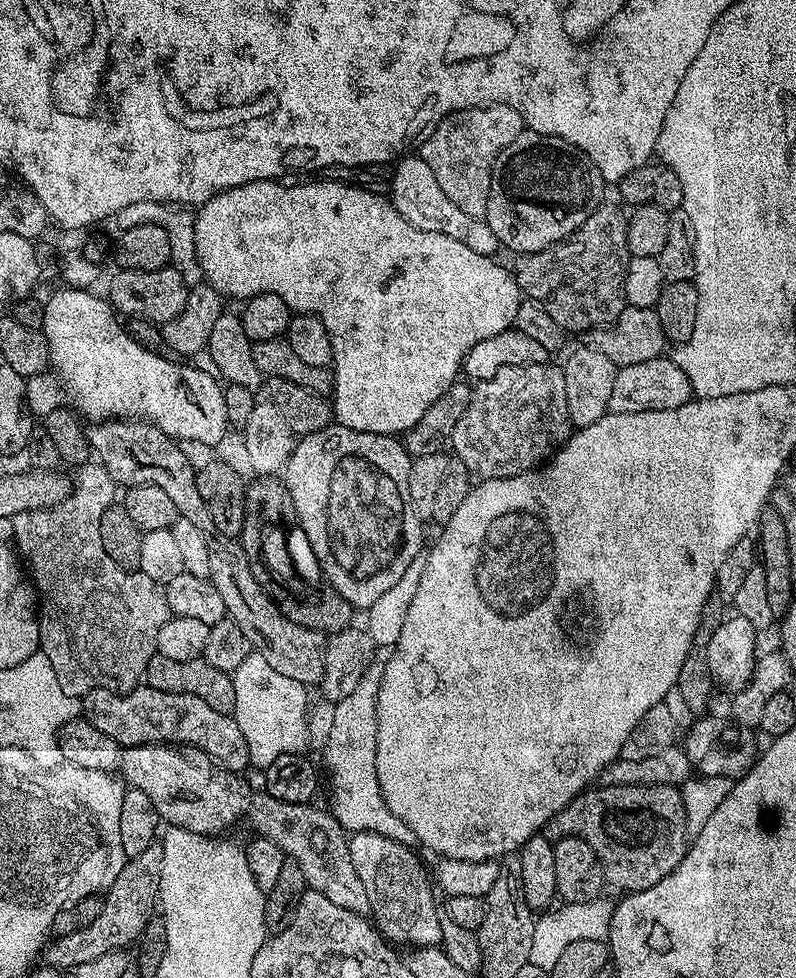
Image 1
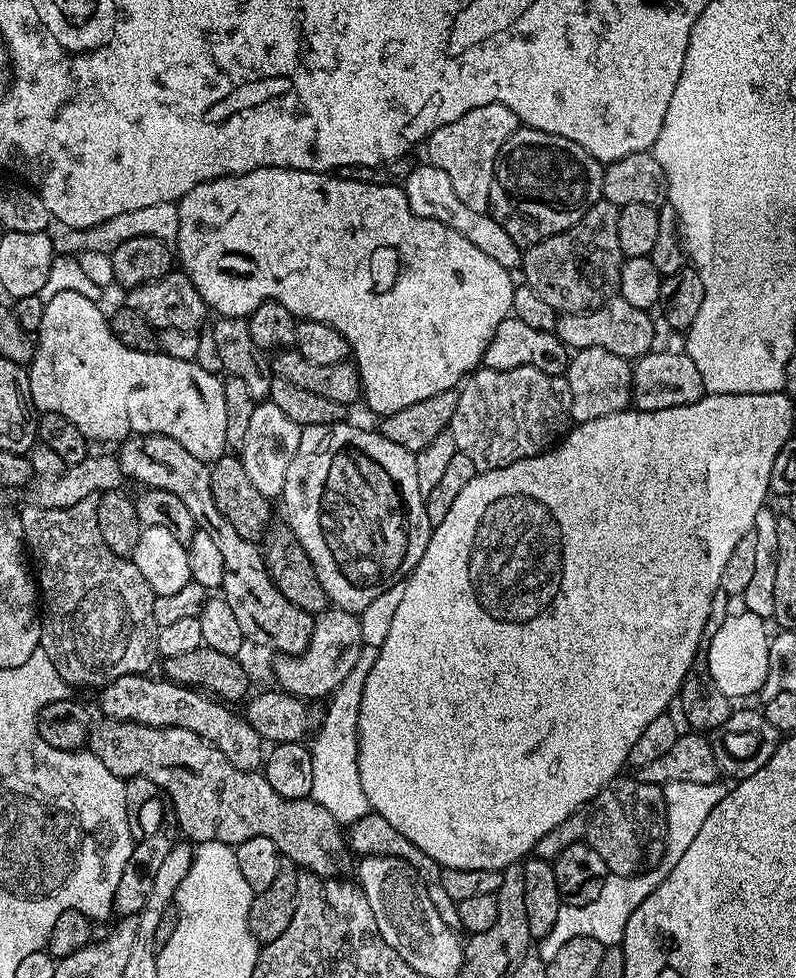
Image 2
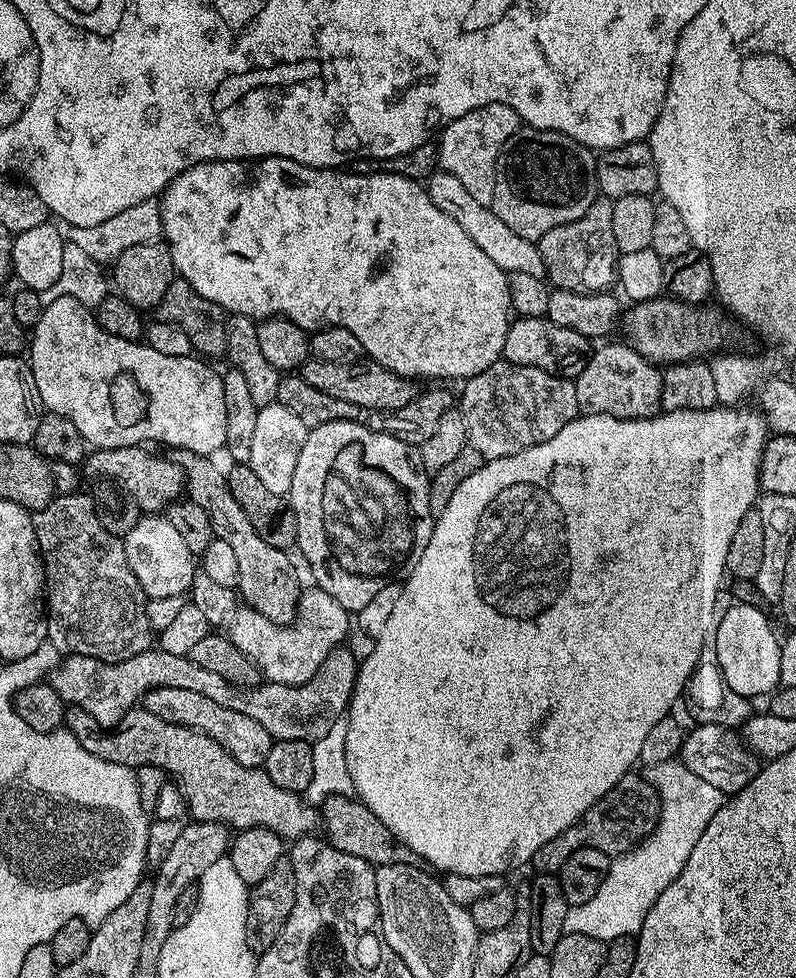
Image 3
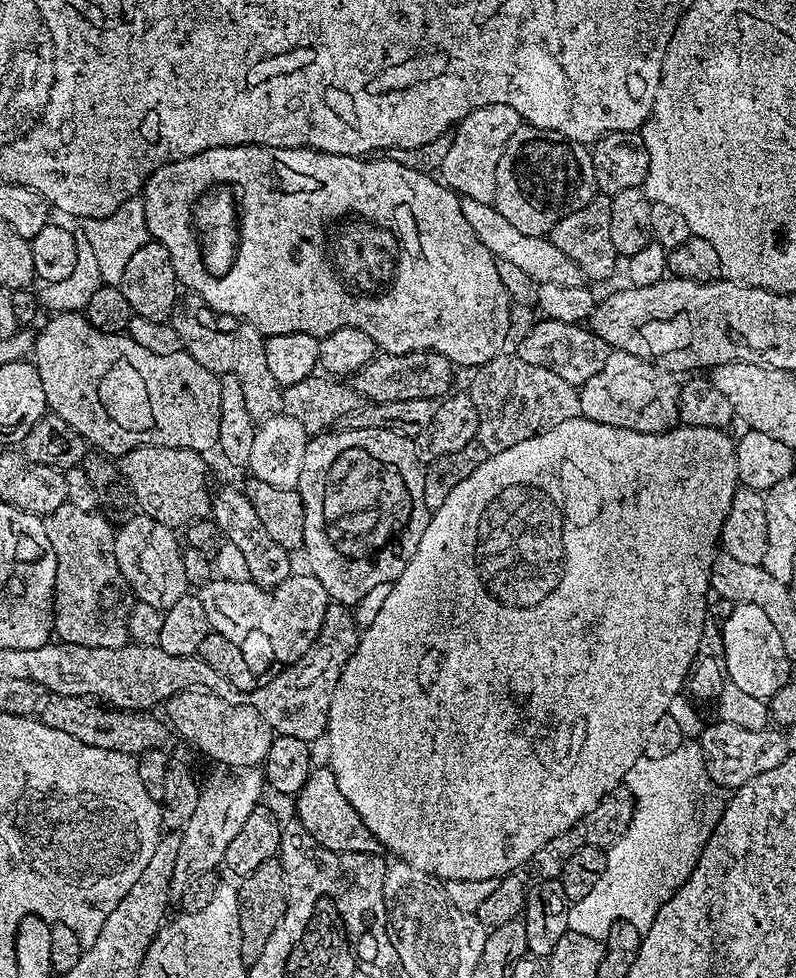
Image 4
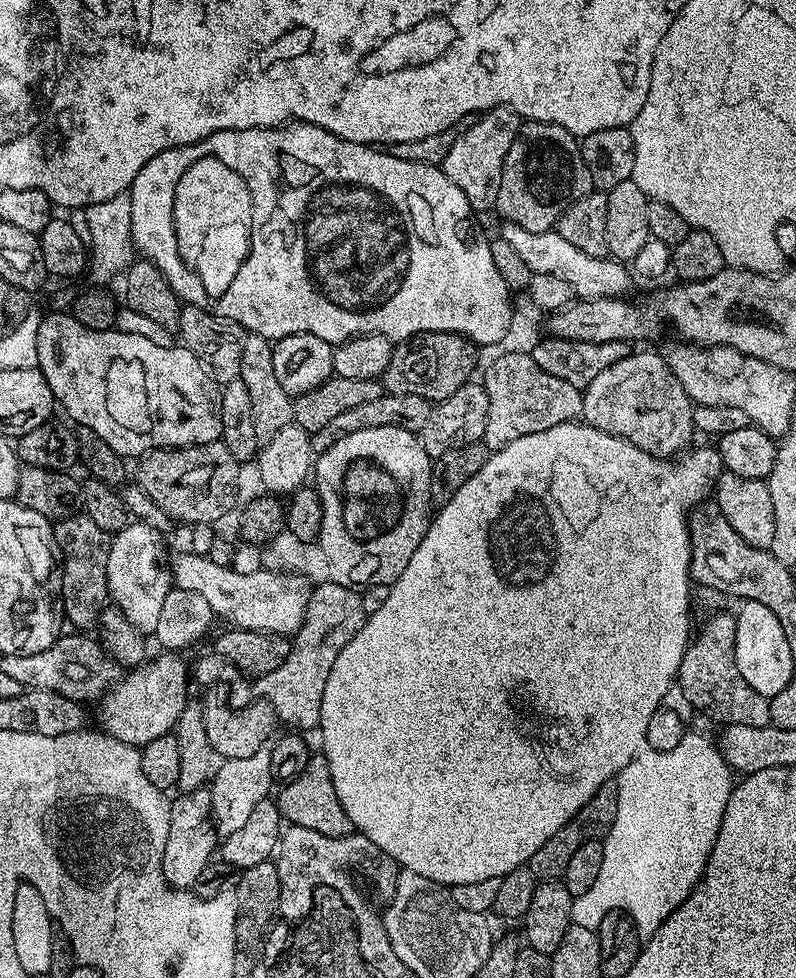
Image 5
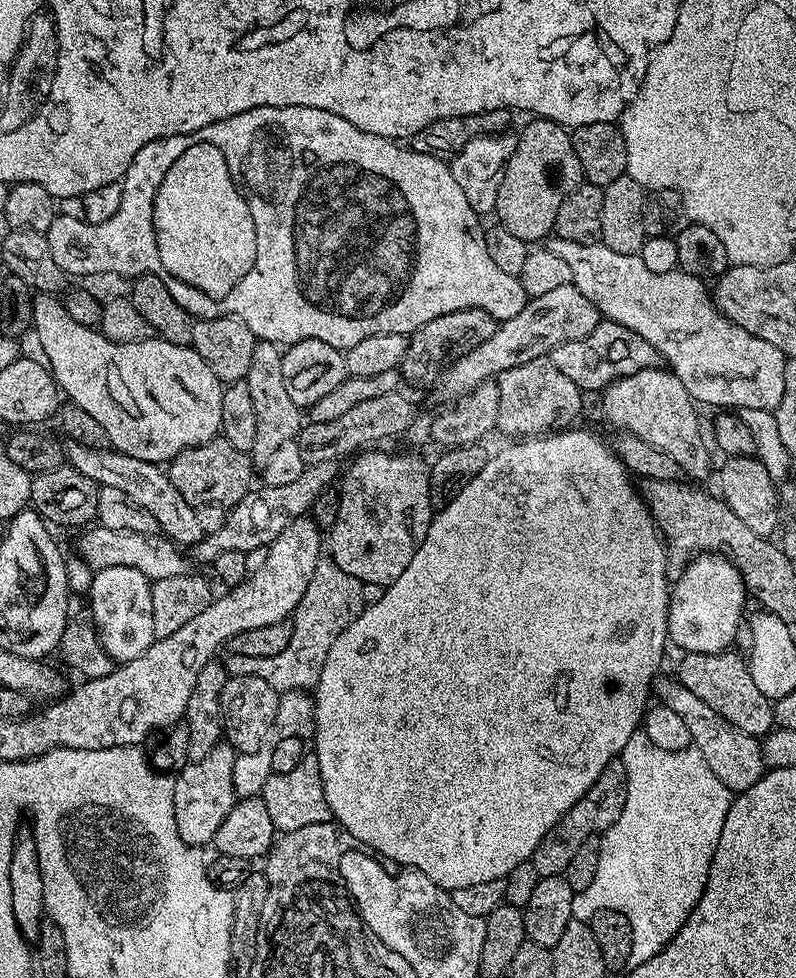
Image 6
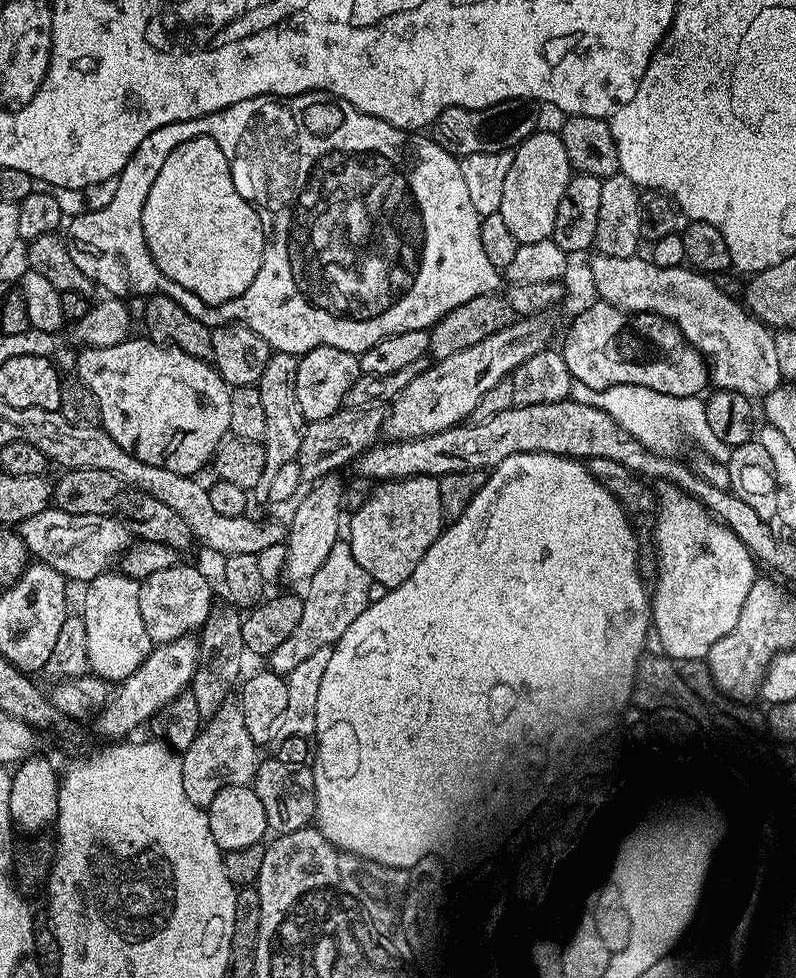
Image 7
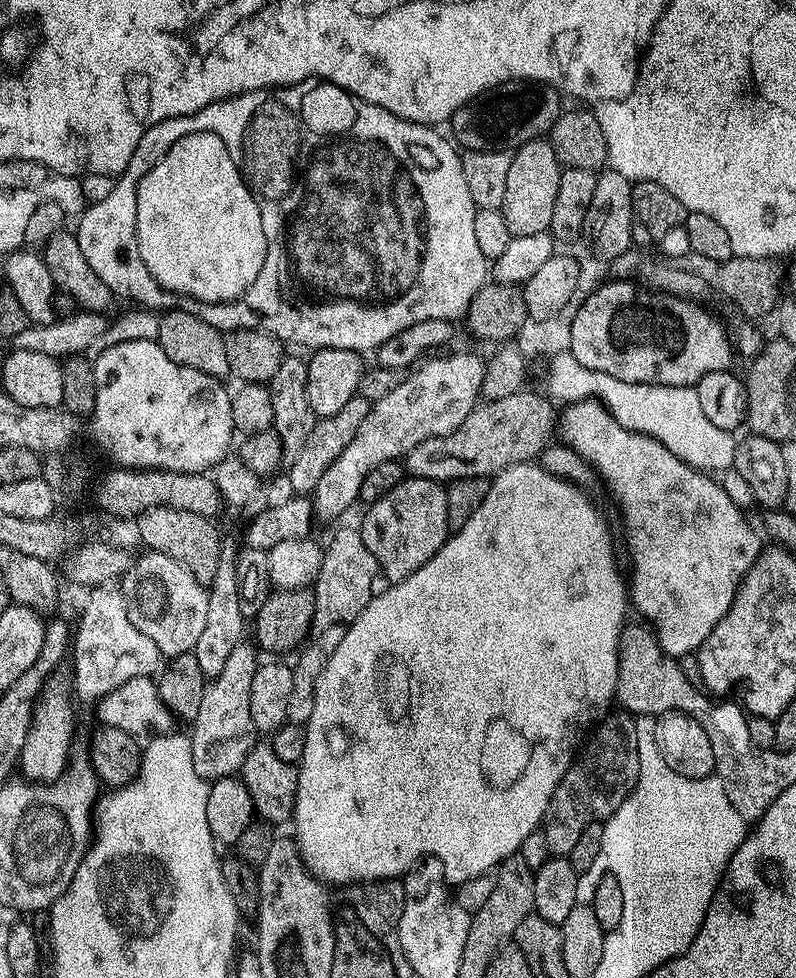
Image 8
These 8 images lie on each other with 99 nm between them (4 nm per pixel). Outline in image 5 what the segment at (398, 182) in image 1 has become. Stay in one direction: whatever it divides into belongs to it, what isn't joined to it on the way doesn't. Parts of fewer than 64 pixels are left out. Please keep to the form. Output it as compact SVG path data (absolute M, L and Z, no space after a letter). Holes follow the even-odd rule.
M504 222L501 225L498 232L499 239L504 240L510 246L510 250L514 250L514 254L518 254L522 262L526 262L526 266L530 266L532 273L561 276L571 286L573 293L585 300L603 296L624 298L629 295L628 287L631 286L632 280L634 281L634 276L621 261L585 254L582 250L578 250L578 246L570 246L570 242L566 242L566 238L562 238L562 234L554 230L531 232L522 230L522 226L517 224Z

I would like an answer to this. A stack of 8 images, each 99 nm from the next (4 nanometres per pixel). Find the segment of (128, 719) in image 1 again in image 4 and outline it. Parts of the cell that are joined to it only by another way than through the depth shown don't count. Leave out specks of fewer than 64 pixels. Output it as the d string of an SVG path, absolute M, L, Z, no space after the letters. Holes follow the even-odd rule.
M193 690L174 694L162 705L163 715L176 732L188 744L193 744L204 756L225 764L225 769L263 765L272 745L274 729L270 721L251 702L231 704L227 695L216 696L213 692Z

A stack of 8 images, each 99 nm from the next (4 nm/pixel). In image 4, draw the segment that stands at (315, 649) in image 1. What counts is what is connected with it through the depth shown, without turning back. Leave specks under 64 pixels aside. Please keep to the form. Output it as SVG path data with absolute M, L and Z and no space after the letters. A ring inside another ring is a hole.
M217 487L212 497L211 519L215 520L217 526L223 530L225 541L238 546L238 550L242 550L246 563L250 565L253 582L271 590L288 576L293 575L293 557L282 546L278 546L274 538L270 538L266 526L262 526L254 506L250 506L247 495L241 489L239 492L236 488L219 489Z

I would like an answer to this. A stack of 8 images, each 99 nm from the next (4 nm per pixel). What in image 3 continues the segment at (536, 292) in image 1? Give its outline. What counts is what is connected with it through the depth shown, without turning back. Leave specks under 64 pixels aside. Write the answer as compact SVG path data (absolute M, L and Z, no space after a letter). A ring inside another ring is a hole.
M597 195L596 201L574 222L546 230L538 241L540 257L544 263L544 276L553 289L571 292L603 292L613 287L616 280L618 253L614 242L614 210L612 200Z

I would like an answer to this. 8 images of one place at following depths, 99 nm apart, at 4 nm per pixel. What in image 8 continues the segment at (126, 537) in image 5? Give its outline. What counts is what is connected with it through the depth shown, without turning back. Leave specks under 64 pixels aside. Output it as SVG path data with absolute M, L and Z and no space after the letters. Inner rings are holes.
M101 586L91 589L84 600L84 613L80 616L80 621L74 624L74 639L70 644L70 664L72 660L72 672L76 675L74 679L74 692L77 697L84 700L99 701L101 696L110 694L118 686L122 686L130 678L135 676L152 676L161 667L162 657L158 646L130 622L128 607L124 601L119 587Z

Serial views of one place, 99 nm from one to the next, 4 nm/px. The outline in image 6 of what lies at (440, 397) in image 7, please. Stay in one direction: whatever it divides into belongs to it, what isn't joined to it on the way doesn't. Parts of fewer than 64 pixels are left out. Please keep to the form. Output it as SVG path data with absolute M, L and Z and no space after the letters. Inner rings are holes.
M573 284L557 286L547 294L533 296L526 306L522 306L522 310L514 314L514 318L497 323L494 334L490 334L482 346L465 352L462 358L445 368L438 381L438 389L448 399L445 401L455 402L482 386L482 382L491 380L514 366L522 366L522 362L547 357L566 342L578 342L586 338L600 325L601 319L594 302L590 302L590 298L586 298L586 294L582 294L582 290Z

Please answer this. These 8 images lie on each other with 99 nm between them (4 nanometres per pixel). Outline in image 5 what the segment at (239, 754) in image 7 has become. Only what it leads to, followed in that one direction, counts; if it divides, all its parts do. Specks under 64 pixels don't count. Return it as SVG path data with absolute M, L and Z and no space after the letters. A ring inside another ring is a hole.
M202 787L178 796L177 800L173 799L170 804L166 850L162 854L162 866L164 867L164 879L168 881L169 885L177 890L184 890L189 886L195 885L198 874L202 874L204 867L210 863L216 846L216 836L213 832L213 821L210 819L212 808L209 789Z

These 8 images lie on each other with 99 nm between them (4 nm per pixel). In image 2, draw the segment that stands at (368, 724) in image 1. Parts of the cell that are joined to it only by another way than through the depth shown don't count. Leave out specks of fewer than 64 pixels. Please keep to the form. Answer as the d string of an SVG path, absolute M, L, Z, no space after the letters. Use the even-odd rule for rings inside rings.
M364 644L362 653L358 654L357 664L354 665L349 674L346 674L346 679L342 682L342 685L338 686L332 693L328 702L330 704L328 708L325 707L323 720L310 746L312 749L311 762L313 763L313 785L311 786L312 795L310 798L316 804L328 810L330 814L333 814L334 818L344 826L352 824L371 811L369 799L366 798L366 792L362 787L361 772L358 770L357 754L360 746L357 738L357 728L366 679L375 663L378 662L379 654L380 648Z

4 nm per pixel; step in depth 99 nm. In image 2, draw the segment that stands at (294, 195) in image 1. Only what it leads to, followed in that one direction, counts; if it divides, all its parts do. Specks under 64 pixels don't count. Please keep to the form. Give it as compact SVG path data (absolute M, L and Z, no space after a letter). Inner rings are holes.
M259 168L250 170L246 174L223 176L217 180L202 182L194 186L190 194L180 199L176 209L178 238L174 252L178 257L179 267L188 273L190 282L194 282L198 294L208 303L209 309L220 318L226 316L246 318L251 312L258 310L262 302L276 300L300 320L326 322L334 326L334 330L338 330L342 338L346 338L351 359L360 371L363 403L368 403L369 410L377 412L377 417L380 418L406 410L408 406L414 406L414 402L422 402L422 398L434 398L434 394L453 391L465 377L481 367L486 348L490 346L498 326L502 326L502 322L512 311L513 273L498 266L494 258L482 254L482 250L478 250L474 242L462 238L458 230L450 230L450 226L442 222L414 214L414 210L410 210L410 202L403 187L395 183L367 184L357 180L343 180L338 174L327 172Z

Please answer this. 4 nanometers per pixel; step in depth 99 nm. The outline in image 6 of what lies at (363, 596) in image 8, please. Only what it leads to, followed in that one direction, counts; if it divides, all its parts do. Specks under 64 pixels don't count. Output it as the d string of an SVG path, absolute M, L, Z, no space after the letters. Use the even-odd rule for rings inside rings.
M322 558L318 562L313 576L310 577L310 586L306 586L306 594L302 594L302 602L298 602L295 613L291 617L290 646L286 646L286 650L282 650L282 654L274 654L270 658L246 658L246 654L229 655L228 660L223 661L229 677L262 678L266 682L270 682L270 686L274 686L279 693L315 689L322 666L326 662L326 654L330 654L330 646L334 646L338 634L342 630L346 630L346 626L350 626L350 622L354 622L354 618L358 618L358 614L363 612L366 607L362 598L363 589L364 585L358 578L354 578L354 574L346 574L346 570L342 570L342 566L335 564L332 559Z

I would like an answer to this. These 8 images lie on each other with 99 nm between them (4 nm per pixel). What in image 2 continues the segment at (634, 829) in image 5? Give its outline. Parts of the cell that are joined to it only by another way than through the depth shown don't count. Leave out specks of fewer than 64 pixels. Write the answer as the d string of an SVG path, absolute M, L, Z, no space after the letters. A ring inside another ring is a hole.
M672 780L669 784L663 785L664 797L666 798L666 822L668 823L668 837L664 843L664 856L660 859L657 867L649 868L639 872L636 876L614 876L608 875L606 882L602 886L602 894L594 898L594 902L574 906L573 904L561 903L558 910L558 922L550 930L548 936L543 936L538 942L538 955L541 960L547 962L570 942L570 938L594 938L594 942L602 942L605 946L620 946L624 942L624 927L630 920L630 914L650 898L657 886L664 881L678 866L678 858L686 854L690 842L694 842L694 837L698 835L698 830L702 830L702 825L706 823L706 817L726 798L729 785L723 782L715 784L703 784L702 782L678 782Z

